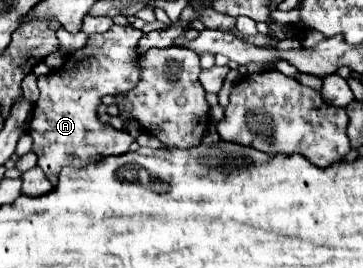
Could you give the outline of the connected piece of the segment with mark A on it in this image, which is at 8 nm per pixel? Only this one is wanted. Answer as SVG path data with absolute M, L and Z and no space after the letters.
M113 25L109 31L99 33L99 35L91 35L87 45L77 49L75 53L71 53L67 57L67 61L63 63L61 69L51 71L49 75L43 75L37 79L39 83L39 101L35 103L35 111L33 117L29 121L29 135L33 137L33 151L37 153L39 161L37 165L43 169L43 173L47 175L47 179L55 185L57 183L57 175L61 171L61 167L65 165L73 165L73 167L85 167L95 159L97 153L103 155L119 155L119 153L127 153L129 145L133 143L132 136L124 130L115 130L111 125L105 125L99 121L97 115L97 107L101 105L101 99L109 93L127 93L129 89L133 89L139 83L139 39L143 37L143 31L127 25Z

